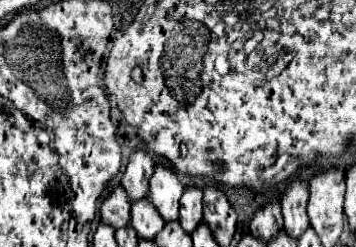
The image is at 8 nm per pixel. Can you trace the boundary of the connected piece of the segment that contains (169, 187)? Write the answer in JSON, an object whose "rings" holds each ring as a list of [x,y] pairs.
{"rings":[[[156,167],[154,177],[150,179],[150,203],[156,207],[166,223],[178,219],[182,193],[184,187],[174,171],[166,167]]]}

